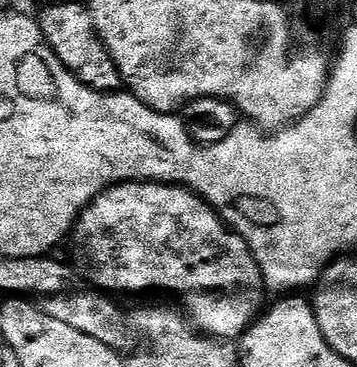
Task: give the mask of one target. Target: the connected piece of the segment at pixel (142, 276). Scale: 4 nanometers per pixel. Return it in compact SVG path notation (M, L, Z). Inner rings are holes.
M129 180L125 184L113 184L105 192L100 192L88 208L82 210L71 233L71 240L81 247L83 255L89 256L85 264L90 268L89 276L98 284L94 284L98 289L109 294L117 294L113 292L174 292L181 299L180 307L189 317L193 327L198 332L219 340L233 342L244 336L246 328L262 311L261 303L264 302L265 296L267 297L265 279L259 270L259 262L255 262L255 254L251 254L245 239L238 232L227 227L221 215L206 202L204 196L197 195L189 187L181 184L162 184L156 180Z

